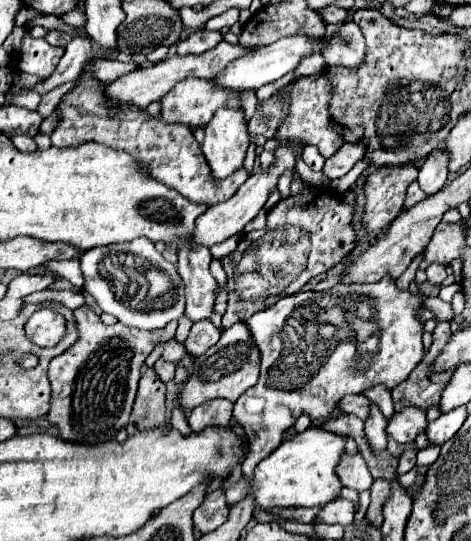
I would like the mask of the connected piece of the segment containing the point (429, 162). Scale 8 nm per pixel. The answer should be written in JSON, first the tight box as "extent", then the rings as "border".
{"extent":[419,149,449,195],"border":[[[437,149],[427,155],[425,163],[419,167],[419,185],[427,195],[437,193],[449,177],[449,153],[447,149]]]}

